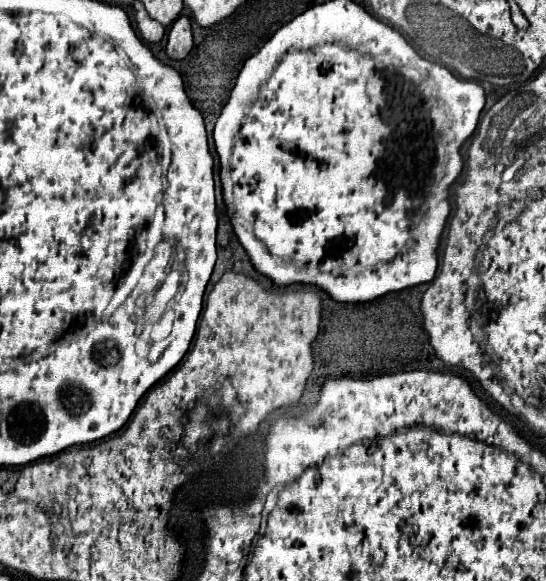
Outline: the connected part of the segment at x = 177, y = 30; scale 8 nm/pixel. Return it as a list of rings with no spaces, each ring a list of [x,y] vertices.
[[[180,16],[174,20],[168,32],[168,44],[166,44],[166,54],[172,60],[182,60],[188,56],[192,50],[192,26],[190,26],[188,16]]]

